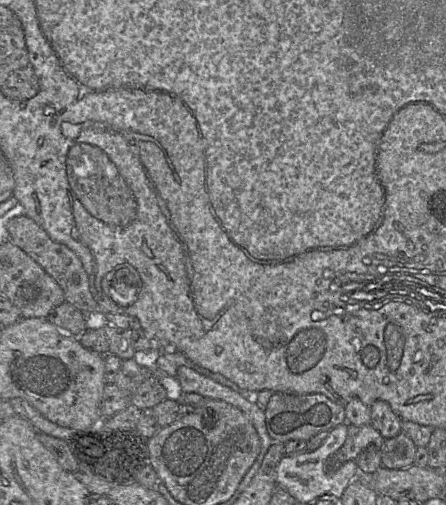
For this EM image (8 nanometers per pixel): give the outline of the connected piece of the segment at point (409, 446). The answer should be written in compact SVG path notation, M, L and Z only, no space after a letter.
M405 433L385 439L380 448L382 466L388 469L402 469L413 465L417 446Z

